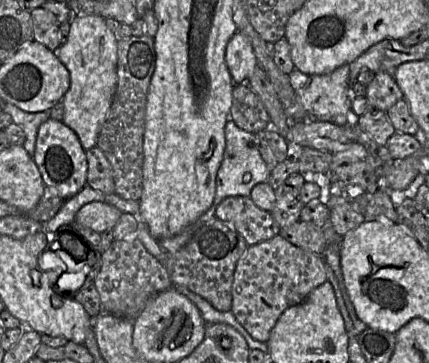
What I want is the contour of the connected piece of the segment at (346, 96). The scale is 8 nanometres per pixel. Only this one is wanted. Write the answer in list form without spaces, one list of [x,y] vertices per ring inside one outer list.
[[[345,64],[324,75],[306,75],[296,68],[288,75],[295,93],[311,119],[345,126],[354,122],[351,111],[349,72],[349,64]]]

